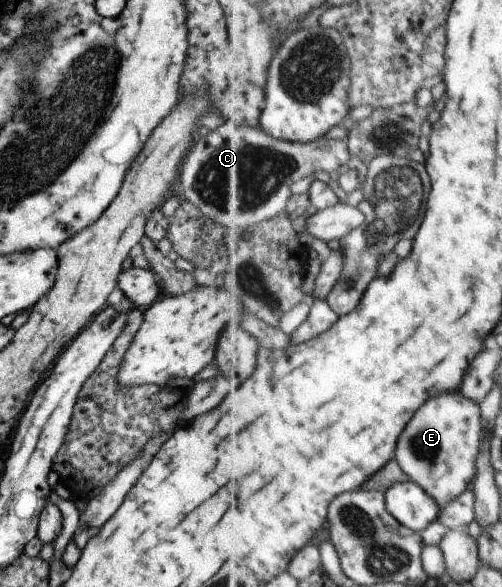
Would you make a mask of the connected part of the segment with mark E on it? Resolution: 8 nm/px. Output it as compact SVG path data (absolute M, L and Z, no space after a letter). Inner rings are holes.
M462 391L441 393L421 407L421 413L413 417L405 429L395 459L439 503L441 509L459 499L473 487L477 479L477 459L483 441L481 403L465 397Z

